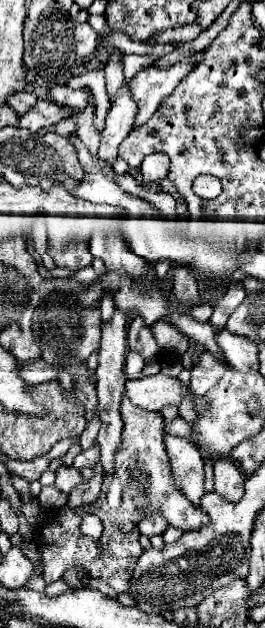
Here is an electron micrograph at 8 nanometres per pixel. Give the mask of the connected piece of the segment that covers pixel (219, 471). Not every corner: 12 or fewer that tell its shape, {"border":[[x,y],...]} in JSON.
{"border":[[230,456],[214,462],[214,490],[240,500],[244,474]]}

